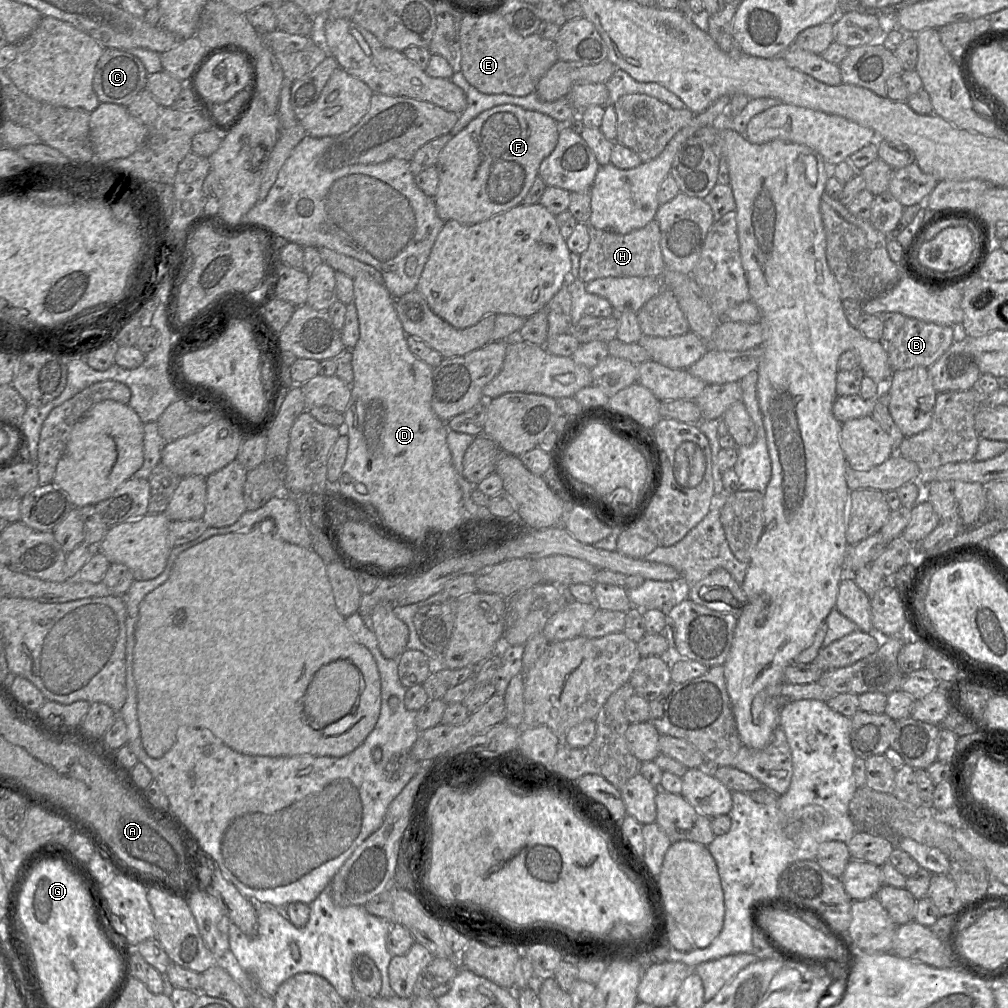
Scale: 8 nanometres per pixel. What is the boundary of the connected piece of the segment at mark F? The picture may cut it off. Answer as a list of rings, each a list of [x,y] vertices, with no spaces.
[[[501,104],[481,112],[444,146],[436,168],[439,185],[434,197],[438,216],[444,221],[455,220],[465,225],[484,222],[519,204],[527,195],[541,162],[554,150],[561,124],[552,117],[514,104]]]

